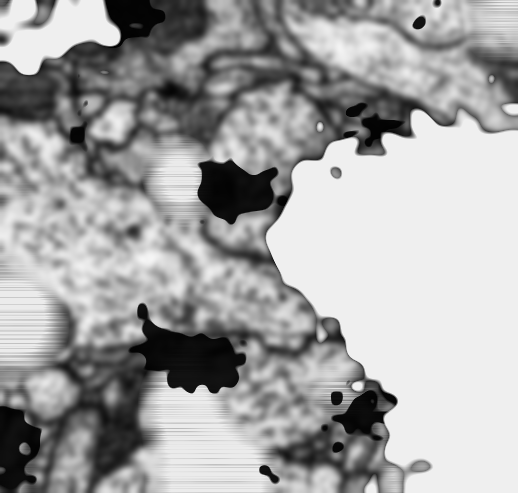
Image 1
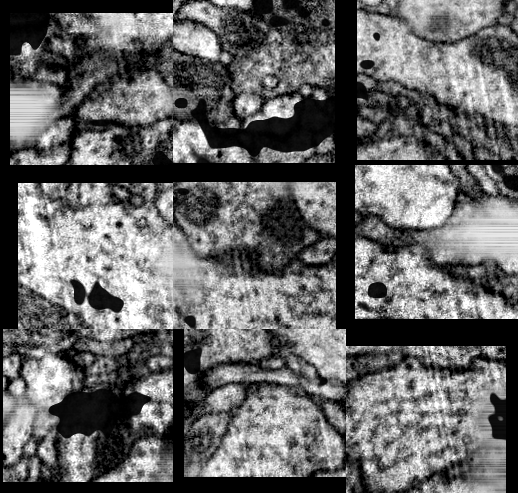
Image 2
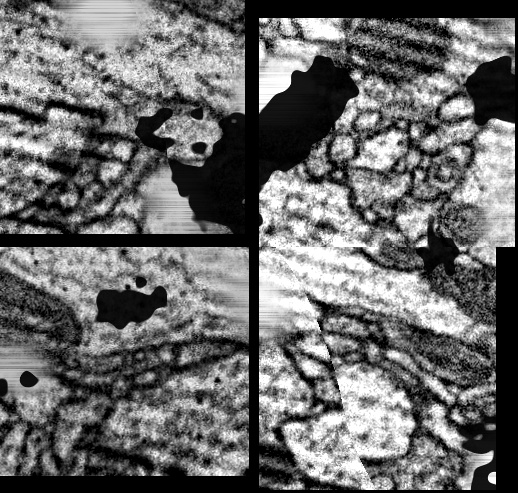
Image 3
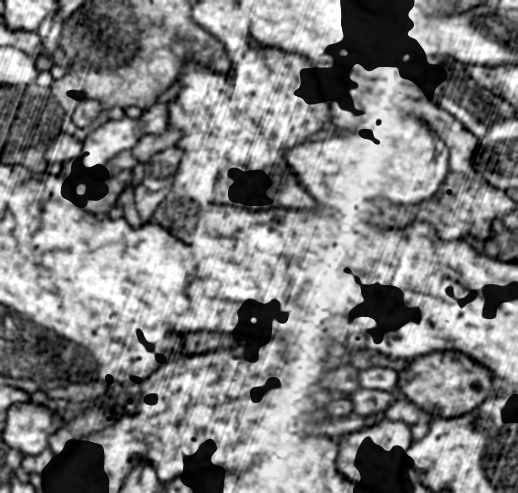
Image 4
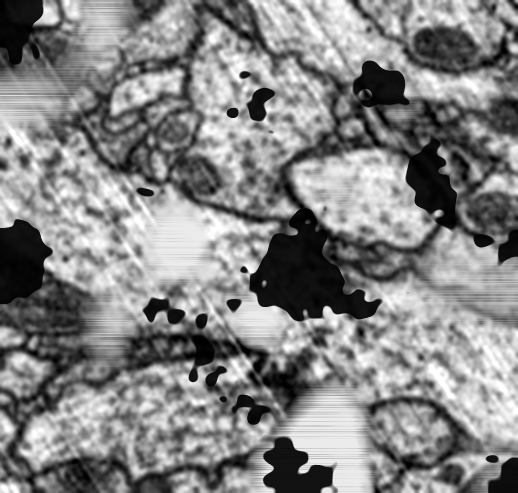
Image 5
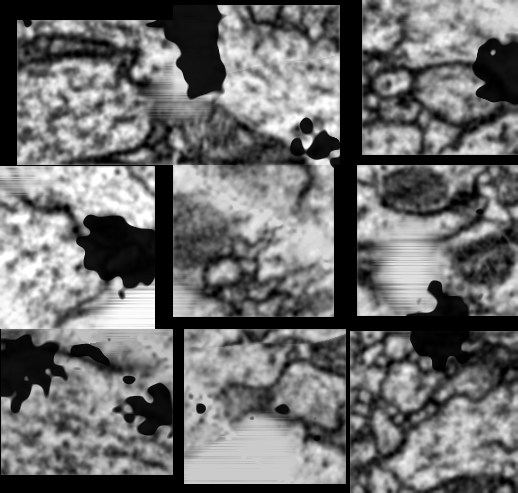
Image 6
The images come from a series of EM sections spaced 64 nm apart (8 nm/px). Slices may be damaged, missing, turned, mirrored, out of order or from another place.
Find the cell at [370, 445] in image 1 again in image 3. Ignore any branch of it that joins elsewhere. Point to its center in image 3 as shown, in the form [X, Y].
[92, 192]

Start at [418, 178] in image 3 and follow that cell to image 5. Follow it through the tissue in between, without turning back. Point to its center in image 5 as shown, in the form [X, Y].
[161, 164]

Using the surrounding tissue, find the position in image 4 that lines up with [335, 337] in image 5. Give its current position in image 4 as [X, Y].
[349, 296]

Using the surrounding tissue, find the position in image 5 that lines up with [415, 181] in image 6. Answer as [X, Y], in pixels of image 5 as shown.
[442, 40]

